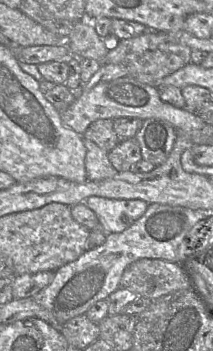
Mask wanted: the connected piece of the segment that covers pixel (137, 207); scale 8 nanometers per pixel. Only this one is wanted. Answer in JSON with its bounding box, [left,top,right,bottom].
[83,196,149,233]

